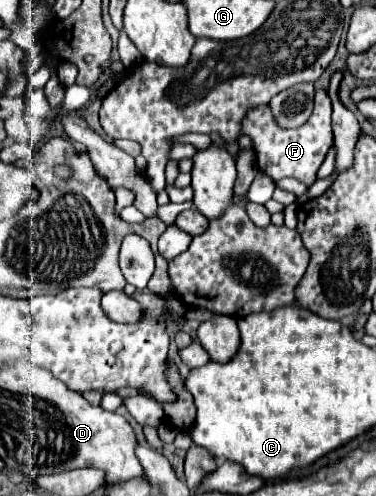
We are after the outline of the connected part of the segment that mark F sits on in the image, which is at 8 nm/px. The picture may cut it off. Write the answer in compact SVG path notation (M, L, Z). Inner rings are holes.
M325 89L315 91L315 107L311 117L297 129L283 129L277 125L275 117L269 111L269 105L259 105L251 111L247 111L247 117L243 117L241 133L247 135L253 143L257 167L269 175L273 181L279 181L283 177L295 177L305 185L315 183L317 171L333 145L333 129L331 129L331 99Z

